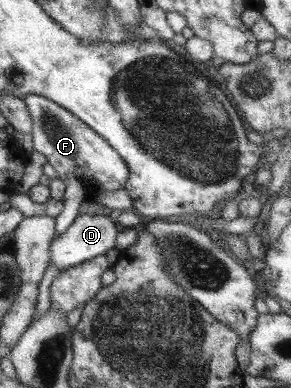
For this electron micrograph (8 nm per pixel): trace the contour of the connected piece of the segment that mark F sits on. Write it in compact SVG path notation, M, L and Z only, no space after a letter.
M28 95L24 97L24 101L33 122L31 134L34 151L47 158L48 163L54 167L58 177L65 184L68 175L72 173L82 183L87 197L93 197L96 189L104 189L104 191L125 189L124 185L130 175L128 164L90 126L60 105L40 95Z

